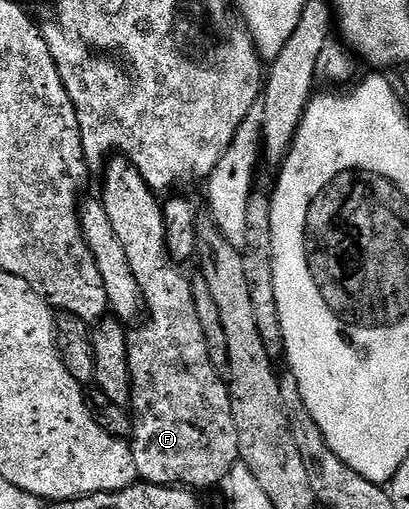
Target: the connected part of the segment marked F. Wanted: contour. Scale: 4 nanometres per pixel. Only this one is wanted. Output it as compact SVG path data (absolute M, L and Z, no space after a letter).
M113 157L106 162L103 168L105 180L101 183L99 198L101 204L107 209L107 217L115 228L115 237L123 244L123 253L127 253L127 265L131 265L131 273L141 290L141 302L144 314L149 314L149 319L142 318L129 331L129 344L127 345L127 365L131 365L131 393L133 401L131 404L131 418L133 431L131 446L133 448L133 460L137 470L138 480L164 487L188 487L190 489L202 489L201 487L213 487L216 483L224 484L228 477L225 472L225 399L229 395L229 388L222 372L211 365L211 353L207 353L207 337L203 337L203 324L199 321L199 313L195 309L195 293L193 292L193 280L187 274L184 275L182 268L169 256L167 249L167 229L165 228L165 209L162 200L143 181L139 169L135 169L133 162L124 157Z

